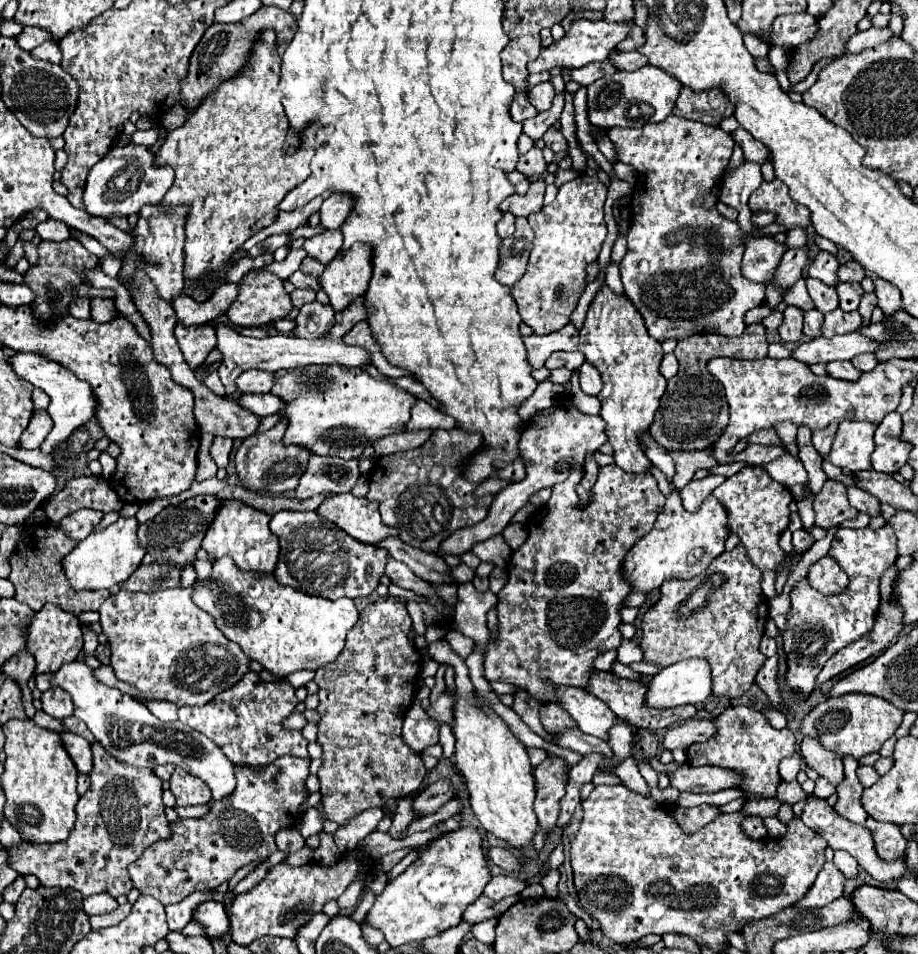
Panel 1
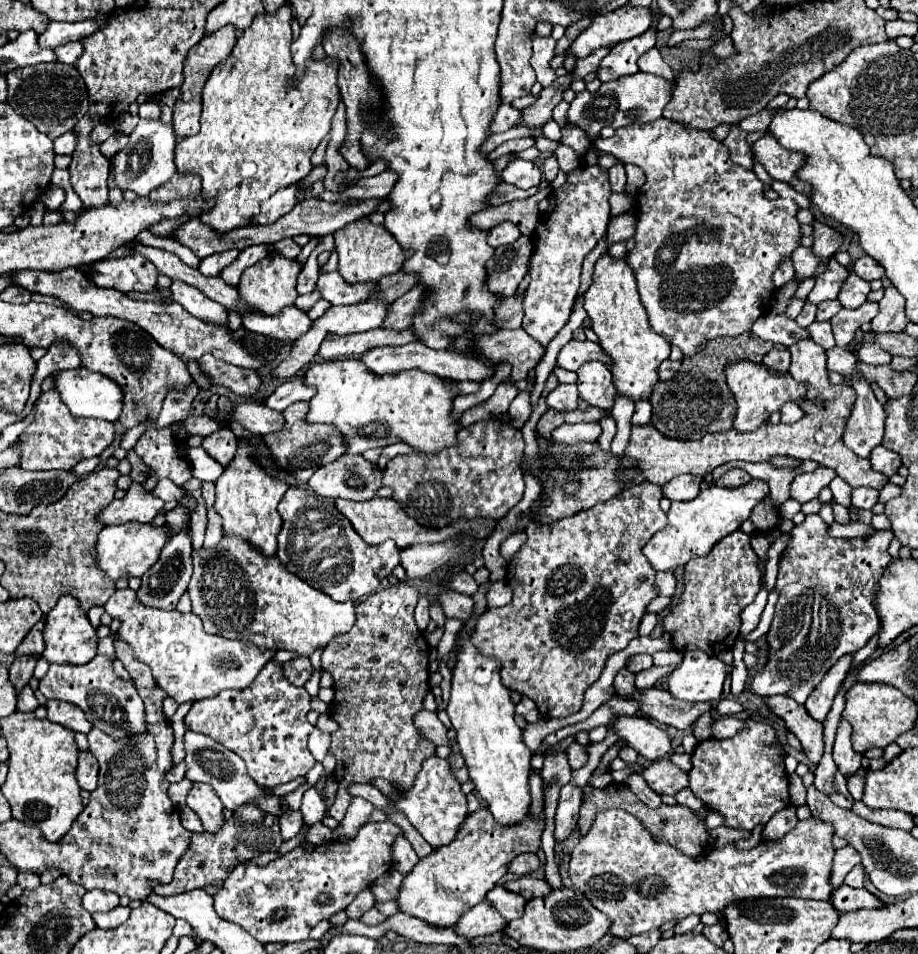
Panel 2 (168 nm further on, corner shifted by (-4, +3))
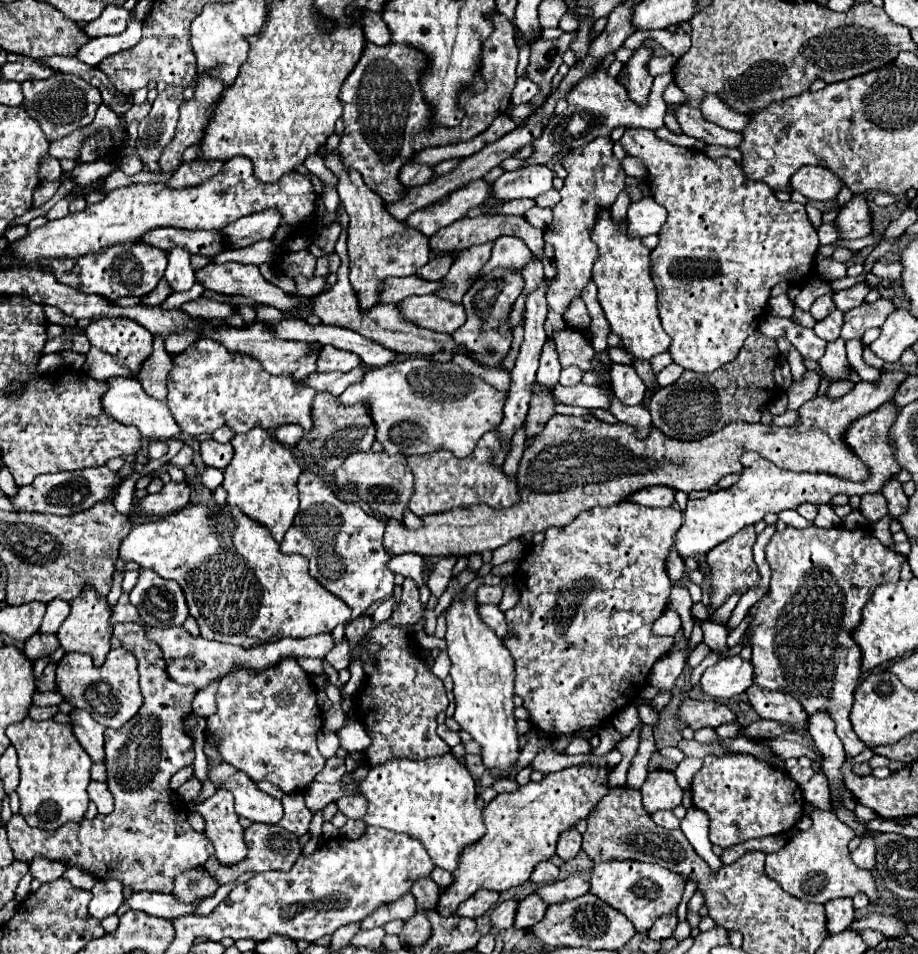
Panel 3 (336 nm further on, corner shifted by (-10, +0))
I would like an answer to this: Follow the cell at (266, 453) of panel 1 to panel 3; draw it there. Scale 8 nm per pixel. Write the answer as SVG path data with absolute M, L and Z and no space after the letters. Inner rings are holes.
M322 392L316 394L312 402L312 430L308 432L308 436L302 436L302 440L294 446L294 450L306 462L316 464L324 474L332 474L348 456L370 450L374 434L376 430L364 404L340 406L334 396Z

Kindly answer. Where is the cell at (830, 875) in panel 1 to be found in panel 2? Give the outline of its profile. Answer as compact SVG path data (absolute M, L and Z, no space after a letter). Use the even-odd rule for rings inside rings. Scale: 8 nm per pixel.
M846 845L846 847L838 849L836 857L834 857L834 867L832 867L832 885L840 887L844 883L844 877L848 875L848 871L852 867L856 867L858 863L860 863L860 855L854 847Z

